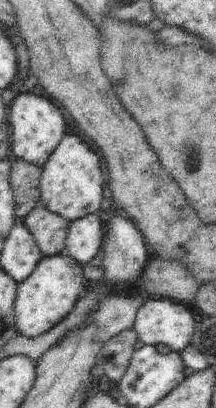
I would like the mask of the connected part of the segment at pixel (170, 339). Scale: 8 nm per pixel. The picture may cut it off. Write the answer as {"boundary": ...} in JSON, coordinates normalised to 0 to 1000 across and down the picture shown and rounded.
{"boundary":[[[685,728],[634,760],[611,804],[662,841],[759,841],[829,865],[880,841],[907,794],[884,762],[838,740]]]}

